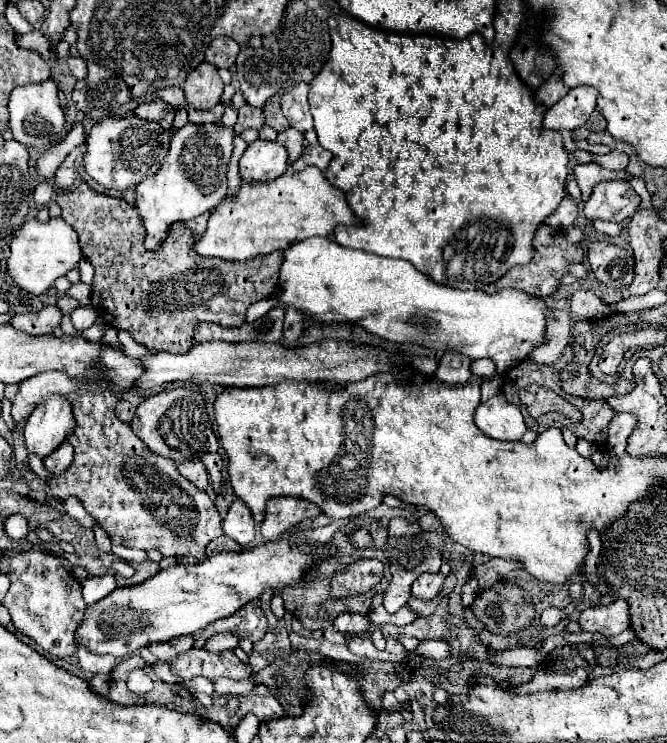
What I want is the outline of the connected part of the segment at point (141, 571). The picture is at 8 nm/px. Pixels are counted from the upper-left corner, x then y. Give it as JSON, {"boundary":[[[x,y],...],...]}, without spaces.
{"boundary":[[[145,560],[143,564],[137,564],[132,562],[128,563],[134,568],[135,576],[132,576],[130,578],[125,578],[120,574],[114,572],[114,577],[116,579],[118,587],[141,584],[143,580],[147,580],[147,578],[155,576],[157,572],[161,572],[161,566],[159,566],[157,562],[151,562],[151,560]]]}

